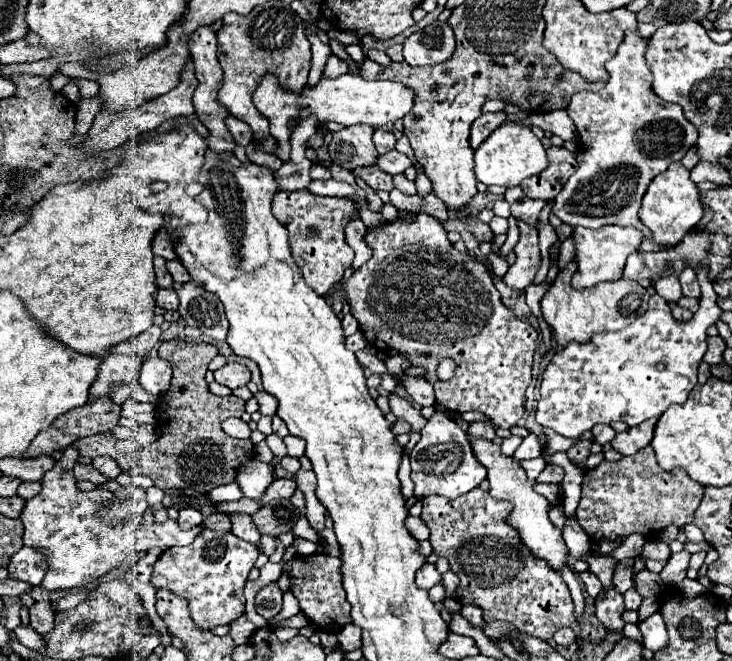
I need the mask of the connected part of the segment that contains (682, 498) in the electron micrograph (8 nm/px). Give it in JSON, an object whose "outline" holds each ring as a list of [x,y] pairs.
{"outline":[[[645,446],[635,456],[617,462],[601,462],[597,468],[585,472],[577,522],[591,540],[625,538],[633,532],[659,534],[669,524],[689,524],[701,498],[703,486],[699,482],[689,480],[687,472],[681,468],[671,472],[659,468],[653,448]]]}

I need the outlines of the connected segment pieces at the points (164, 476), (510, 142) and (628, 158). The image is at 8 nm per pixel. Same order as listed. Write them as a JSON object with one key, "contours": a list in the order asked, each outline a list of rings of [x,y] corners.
{"contours":[[[[181,338],[159,344],[159,356],[173,366],[173,380],[169,390],[157,402],[159,438],[149,446],[137,446],[133,440],[119,440],[109,434],[91,434],[73,442],[73,448],[83,458],[113,456],[121,472],[149,476],[157,488],[193,488],[197,492],[211,492],[221,484],[235,480],[239,464],[253,456],[251,440],[237,440],[223,432],[221,422],[231,416],[243,416],[245,400],[237,396],[215,396],[209,392],[205,372],[209,362],[219,354],[211,342],[187,342]]],[[[505,122],[501,124],[477,150],[475,150],[475,176],[479,182],[491,186],[519,186],[521,180],[527,176],[533,176],[547,168],[547,156],[545,148],[541,146],[539,138],[523,124]]],[[[629,30],[617,56],[611,58],[605,68],[609,70],[609,82],[599,92],[577,92],[571,96],[567,106],[567,114],[577,126],[579,134],[579,152],[577,152],[577,172],[567,180],[563,190],[553,200],[553,214],[559,216],[569,226],[587,226],[601,228],[605,224],[621,224],[641,228],[639,222],[639,206],[653,176],[665,172],[671,162],[677,162],[685,156],[685,152],[697,142],[697,130],[689,120],[685,120],[679,104],[669,104],[661,100],[653,88],[653,76],[645,66],[645,38],[637,34],[637,30]]]]}

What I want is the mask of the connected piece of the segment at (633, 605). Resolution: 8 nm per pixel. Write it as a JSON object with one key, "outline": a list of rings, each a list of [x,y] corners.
{"outline":[[[629,588],[629,590],[625,592],[625,608],[627,608],[627,610],[639,610],[641,600],[643,600],[643,596],[637,594],[635,588]]]}

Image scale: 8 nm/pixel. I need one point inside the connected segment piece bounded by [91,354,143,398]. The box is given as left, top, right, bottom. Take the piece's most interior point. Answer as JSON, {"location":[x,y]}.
{"location":[116,367]}

